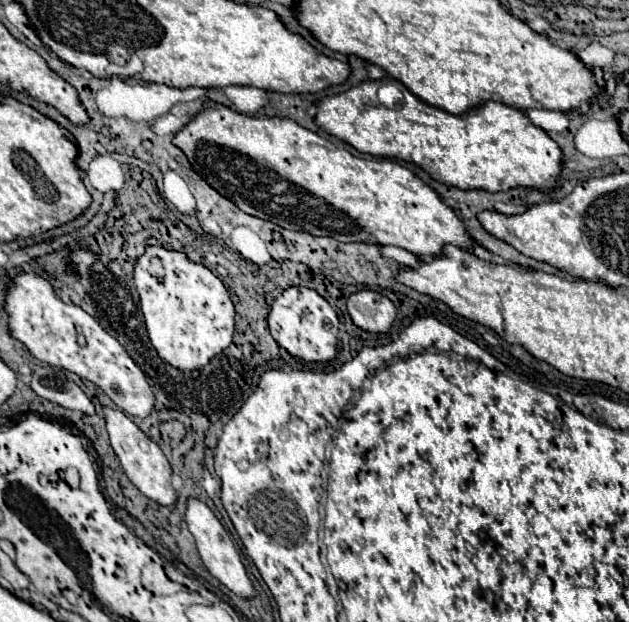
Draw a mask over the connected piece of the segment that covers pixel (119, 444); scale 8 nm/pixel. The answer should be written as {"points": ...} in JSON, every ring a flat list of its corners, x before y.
{"points":[[104,407,102,409,104,419,106,419,106,431,110,435,110,443,114,453,118,455,124,473,128,475,128,479,152,501,160,503,160,505,172,505,176,501,176,491,168,485,172,469,170,463,166,459,166,455,160,451,160,447,146,437,146,433,120,409,112,409,112,407]]}

